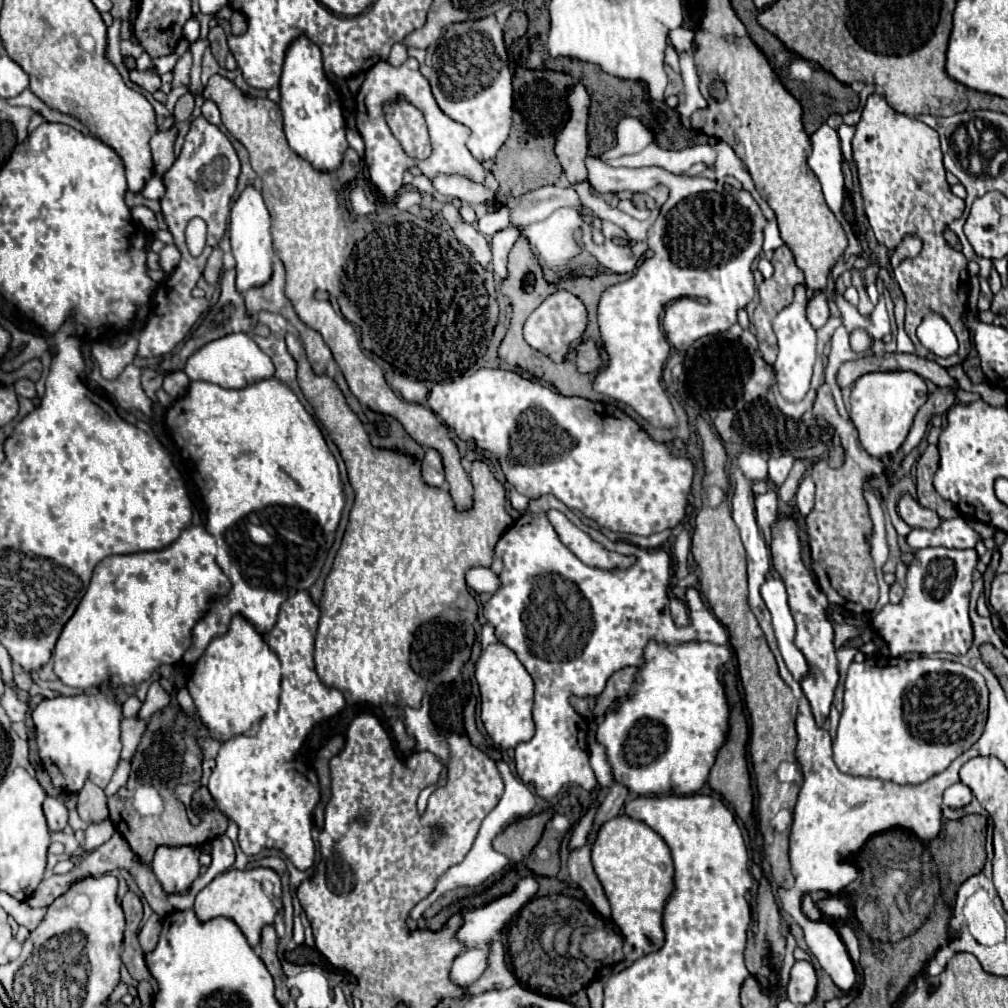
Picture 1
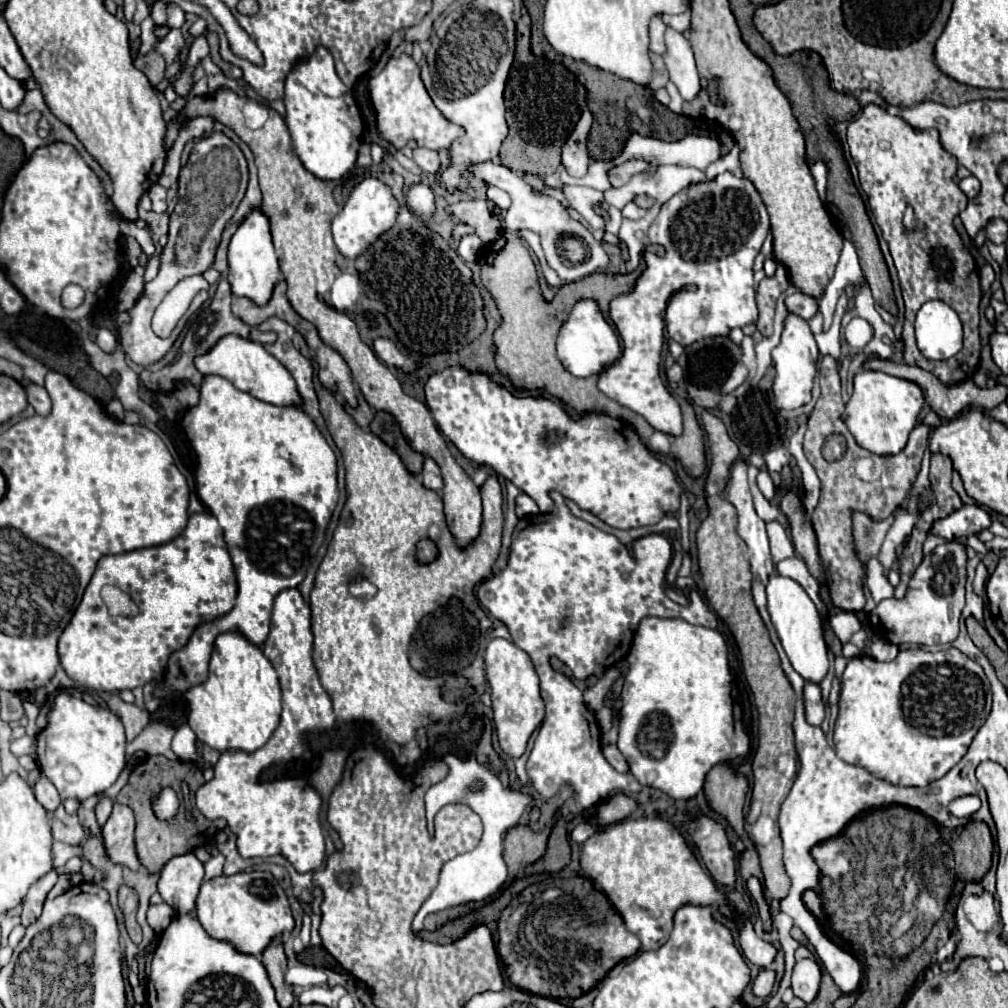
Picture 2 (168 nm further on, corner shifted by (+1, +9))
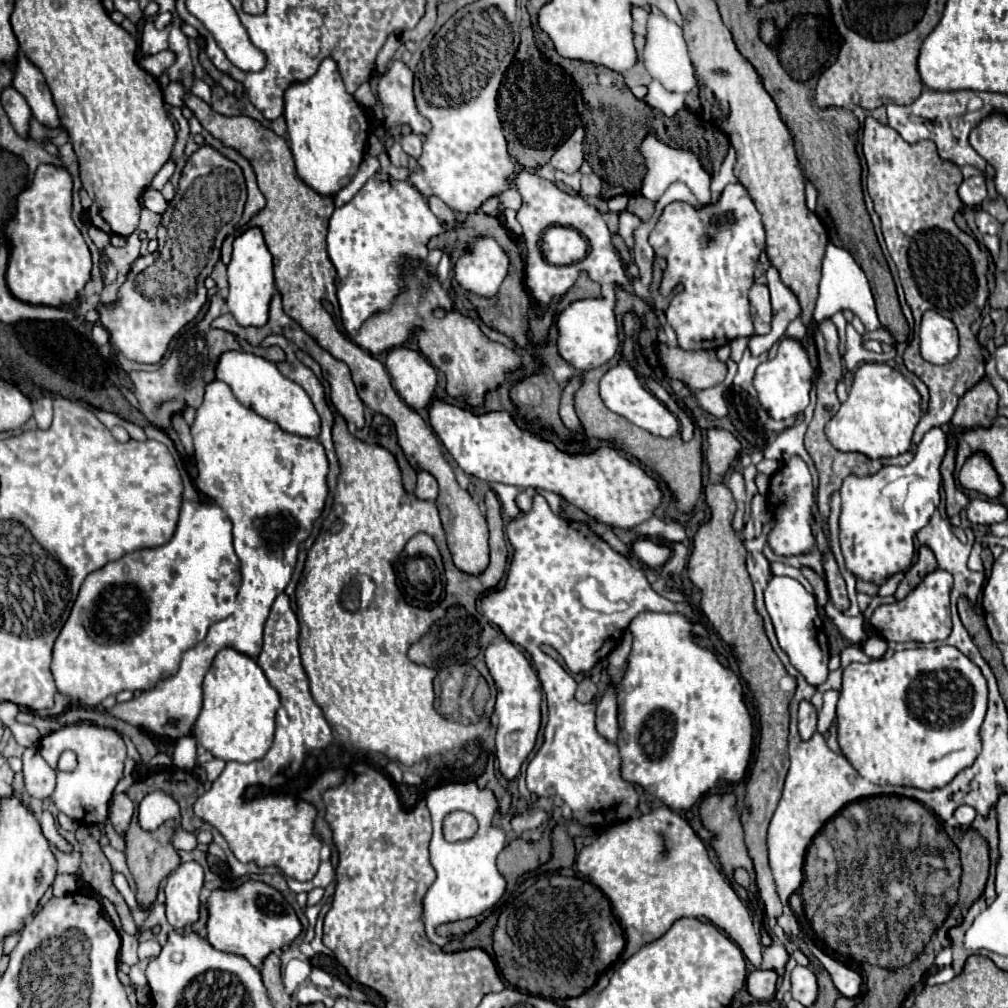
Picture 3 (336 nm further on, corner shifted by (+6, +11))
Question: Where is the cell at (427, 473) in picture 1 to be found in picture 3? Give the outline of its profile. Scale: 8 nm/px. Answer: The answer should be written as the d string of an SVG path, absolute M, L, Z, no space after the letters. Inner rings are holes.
M420 471L414 495L418 499L424 499L424 501L436 501L436 497L438 497L438 483L436 483L436 479L430 473Z

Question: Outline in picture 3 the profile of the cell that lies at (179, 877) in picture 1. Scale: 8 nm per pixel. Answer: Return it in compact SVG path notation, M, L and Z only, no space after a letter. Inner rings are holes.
M182 863L166 879L166 915L170 925L180 931L200 919L200 889L204 871L198 863Z

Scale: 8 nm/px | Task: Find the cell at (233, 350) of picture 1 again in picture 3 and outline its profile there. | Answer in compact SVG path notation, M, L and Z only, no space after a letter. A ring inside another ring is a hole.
M226 351L218 361L216 377L232 389L232 393L244 407L248 407L248 409L256 411L260 417L280 425L286 433L318 439L320 417L318 417L308 393L304 393L304 389L300 385L296 385L294 381L286 379L274 363L270 363L262 357L256 357L252 353Z

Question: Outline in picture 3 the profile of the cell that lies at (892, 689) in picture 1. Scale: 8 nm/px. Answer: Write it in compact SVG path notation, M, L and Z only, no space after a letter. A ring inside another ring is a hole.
M942 645L942 647L916 647L916 649L904 649L896 651L888 659L876 659L870 663L850 663L844 669L844 681L842 681L842 691L840 691L840 701L838 701L838 743L842 747L842 753L846 759L854 765L854 769L868 781L876 785L908 785L924 791L932 789L942 789L956 777L956 773L968 769L972 761L976 761L980 753L980 725L986 715L986 699L988 699L988 687L982 671L966 657L962 655L956 647L952 645Z

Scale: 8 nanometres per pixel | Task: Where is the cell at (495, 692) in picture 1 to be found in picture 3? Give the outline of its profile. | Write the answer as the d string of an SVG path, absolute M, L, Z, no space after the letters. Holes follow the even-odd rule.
M494 641L486 649L486 665L488 671L498 687L498 699L496 699L496 717L498 717L498 729L496 729L496 757L500 763L500 773L504 779L514 781L520 773L522 763L530 755L530 751L536 745L536 737L540 731L540 699L542 689L540 681L526 659L526 655L510 641Z

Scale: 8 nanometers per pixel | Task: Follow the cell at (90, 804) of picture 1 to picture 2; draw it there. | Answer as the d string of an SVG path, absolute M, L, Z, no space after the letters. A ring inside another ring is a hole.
M99 795L99 801L95 805L95 815L97 815L97 823L99 825L103 825L109 819L111 807L113 807L113 801L109 797L105 797L105 795Z

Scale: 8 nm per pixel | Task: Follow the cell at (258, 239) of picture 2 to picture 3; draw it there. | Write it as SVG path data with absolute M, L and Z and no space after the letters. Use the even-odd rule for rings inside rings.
M258 227L244 231L234 239L234 253L228 265L228 309L240 327L262 327L268 321L268 307L274 295L274 275L272 275L272 255L264 243Z

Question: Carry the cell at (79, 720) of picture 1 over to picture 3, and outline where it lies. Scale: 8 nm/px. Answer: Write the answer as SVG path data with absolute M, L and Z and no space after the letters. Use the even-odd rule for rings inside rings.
M68 725L62 731L50 733L40 741L40 755L46 759L50 767L56 767L62 751L70 749L78 755L78 767L72 773L58 771L58 783L52 793L52 801L58 811L66 813L80 825L98 825L104 835L104 825L108 821L108 805L114 793L114 787L122 779L124 759L126 759L126 745L122 737L104 727L90 727L90 725Z

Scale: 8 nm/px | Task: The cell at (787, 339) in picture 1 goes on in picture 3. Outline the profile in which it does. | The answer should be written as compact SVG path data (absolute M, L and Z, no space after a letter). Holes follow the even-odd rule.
M782 339L778 345L776 357L760 363L756 373L754 373L752 383L754 383L754 389L758 393L758 403L776 421L802 413L808 407L808 395L812 389L812 375L814 375L814 369L810 365L810 359L808 359L804 347L800 345L800 341Z

